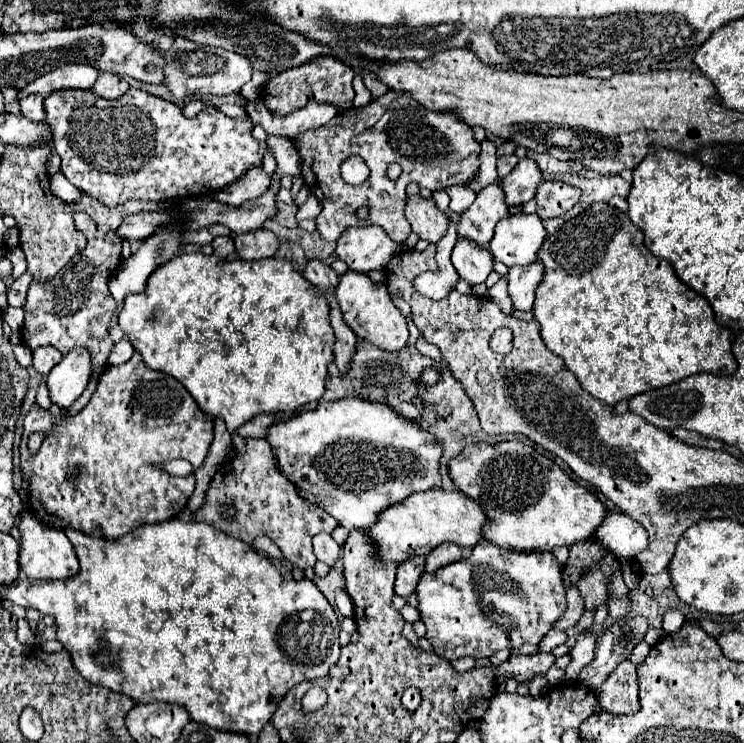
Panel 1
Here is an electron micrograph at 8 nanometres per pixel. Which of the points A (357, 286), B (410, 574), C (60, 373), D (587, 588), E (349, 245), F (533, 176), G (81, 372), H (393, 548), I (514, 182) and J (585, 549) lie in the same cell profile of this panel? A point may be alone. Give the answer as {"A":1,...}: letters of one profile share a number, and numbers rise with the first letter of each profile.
{"A":1,"B":2,"C":3,"D":4,"E":5,"F":6,"G":3,"H":7,"I":6,"J":4}

